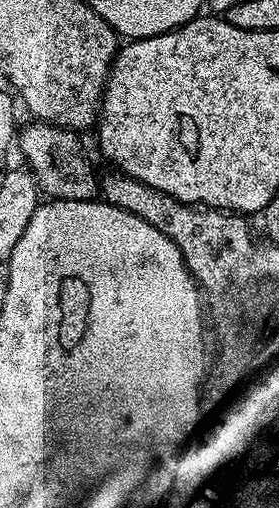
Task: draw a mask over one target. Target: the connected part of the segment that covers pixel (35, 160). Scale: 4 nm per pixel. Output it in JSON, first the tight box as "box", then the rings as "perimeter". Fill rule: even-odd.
{"box":[17,119,100,201],"perimeter":[[[37,119],[29,122],[17,134],[18,149],[26,156],[25,168],[33,173],[38,180],[39,190],[47,198],[61,199],[64,201],[89,201],[95,196],[100,181],[90,170],[86,162],[86,153],[78,142],[79,134],[73,129],[62,129],[58,125],[50,125],[46,121]]]}

